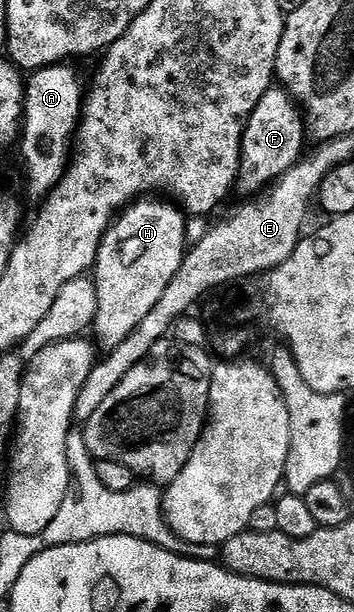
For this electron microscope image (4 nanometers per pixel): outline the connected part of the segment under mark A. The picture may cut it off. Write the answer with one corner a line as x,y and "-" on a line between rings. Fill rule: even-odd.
71,65
42,67
26,80
23,97
23,122
17,152
23,158
27,191
36,201
50,195
67,170
73,151
73,134
83,110
85,83

